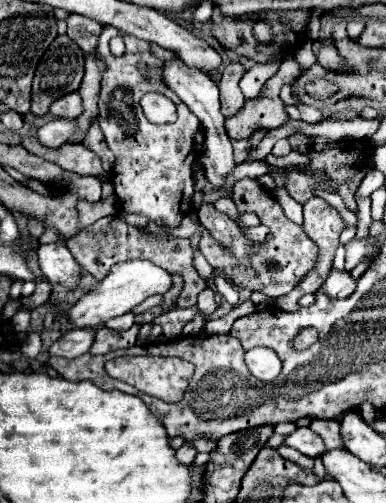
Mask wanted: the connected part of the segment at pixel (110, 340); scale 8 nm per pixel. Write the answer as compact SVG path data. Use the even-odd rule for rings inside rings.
M134 324L132 328L122 330L122 332L104 326L104 328L98 330L96 340L90 348L90 354L106 354L106 352L112 352L112 350L118 350L118 348L130 348L136 342L138 330L140 330L140 324Z

